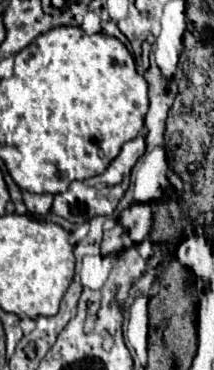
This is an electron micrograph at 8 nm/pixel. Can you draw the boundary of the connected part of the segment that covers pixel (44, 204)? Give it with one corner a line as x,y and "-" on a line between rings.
23,193
23,201
29,209
31,215
45,215
51,211
51,205
53,205
53,195
49,193
41,193
41,195
35,195
35,193

